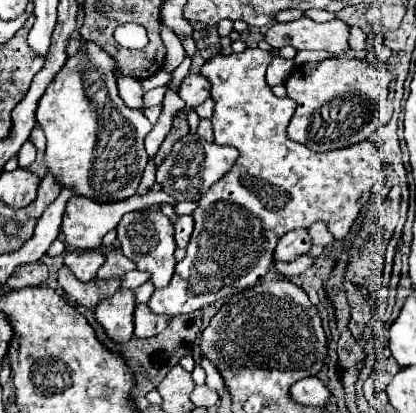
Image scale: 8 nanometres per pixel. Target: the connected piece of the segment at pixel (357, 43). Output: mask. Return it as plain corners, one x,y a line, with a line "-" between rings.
350,27
350,47
364,49
366,47
366,33
360,27

